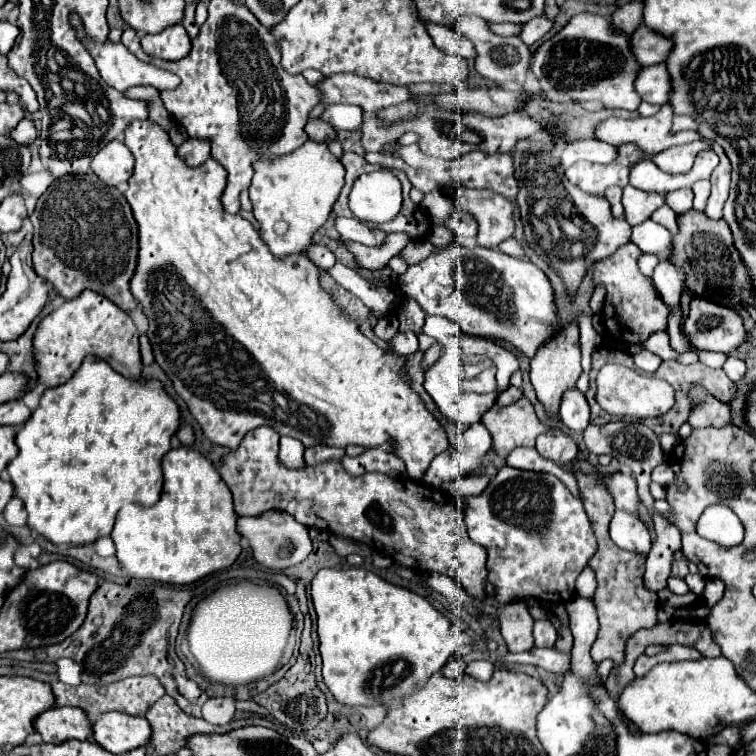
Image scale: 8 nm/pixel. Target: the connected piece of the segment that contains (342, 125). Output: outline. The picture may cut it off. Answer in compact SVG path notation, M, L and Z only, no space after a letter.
M333 104L327 106L319 118L330 123L333 128L352 131L361 124L361 108L354 105Z

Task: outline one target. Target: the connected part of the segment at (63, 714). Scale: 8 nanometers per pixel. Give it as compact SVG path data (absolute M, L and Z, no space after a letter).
M55 706L37 718L35 730L41 734L43 742L61 744L61 742L71 740L71 738L89 740L91 722L85 716L85 712L81 712L81 708Z

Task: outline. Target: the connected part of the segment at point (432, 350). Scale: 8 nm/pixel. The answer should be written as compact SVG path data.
M435 343L427 351L425 351L423 359L424 371L431 365L433 365L440 358L442 353L441 349L441 345L439 343Z

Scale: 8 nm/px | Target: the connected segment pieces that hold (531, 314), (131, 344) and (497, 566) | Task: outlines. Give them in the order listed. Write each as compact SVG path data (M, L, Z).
M453 242L447 248L439 248L433 256L429 256L429 260L423 260L423 264L407 268L407 272L401 276L401 290L405 292L405 296L417 300L425 314L445 316L453 320L465 334L489 340L503 340L527 358L533 358L535 350L557 336L557 332L563 328L561 320L557 318L555 290L547 274L539 270L533 262L517 260L495 248L465 248L459 242Z
M83 290L75 300L65 300L39 322L33 344L37 346L37 374L47 388L65 384L81 366L85 356L101 356L115 372L131 378L141 376L139 332L131 316L103 294Z
M503 466L479 496L467 498L465 524L471 540L487 548L489 582L495 586L497 604L525 598L549 602L549 596L569 602L575 596L575 578L597 552L583 502L553 474Z

